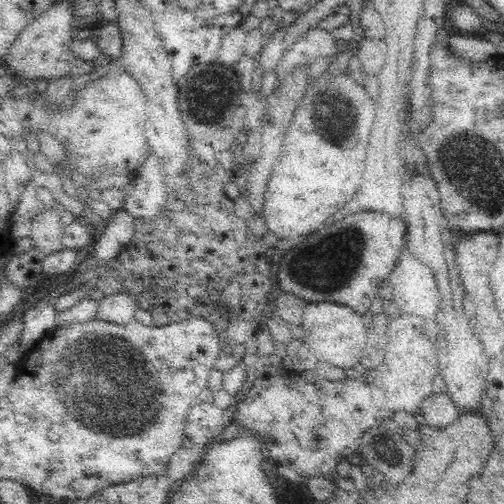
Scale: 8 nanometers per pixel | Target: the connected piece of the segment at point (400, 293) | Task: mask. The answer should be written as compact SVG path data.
M400 254L390 276L390 290L404 314L430 316L441 302L440 291L430 268L414 256Z

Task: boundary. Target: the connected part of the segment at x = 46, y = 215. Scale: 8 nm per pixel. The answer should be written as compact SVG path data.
M54 207L41 208L32 222L29 237L34 240L34 246L46 254L62 250L64 236L60 213Z

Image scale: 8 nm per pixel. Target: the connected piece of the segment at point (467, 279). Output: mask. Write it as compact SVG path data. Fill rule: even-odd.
M478 232L478 234L470 234L468 238L460 240L456 246L456 264L459 268L459 275L465 292L472 296L474 304L494 304L492 292L490 292L490 280L488 280L488 272L490 266L496 258L498 252L498 236L492 232Z

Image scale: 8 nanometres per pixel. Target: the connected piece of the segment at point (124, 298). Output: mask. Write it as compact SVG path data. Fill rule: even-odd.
M126 293L104 295L98 300L98 312L94 318L116 324L124 324L134 318L139 306L134 297Z

